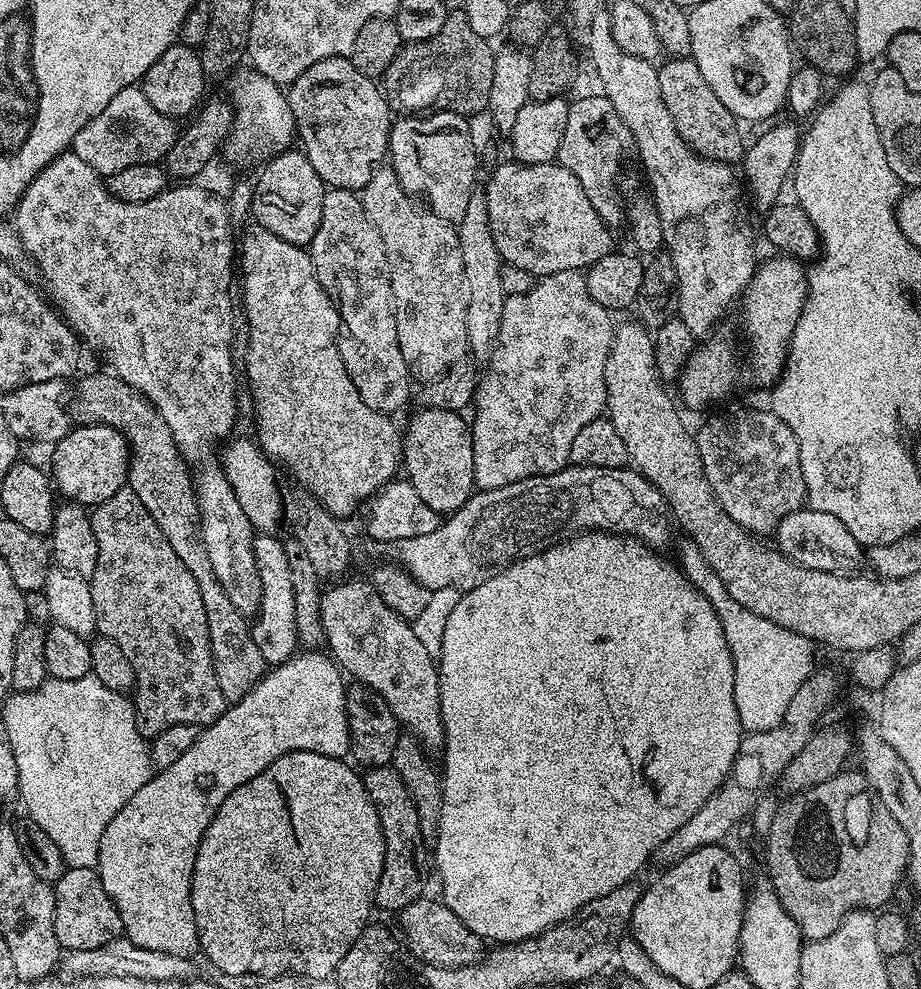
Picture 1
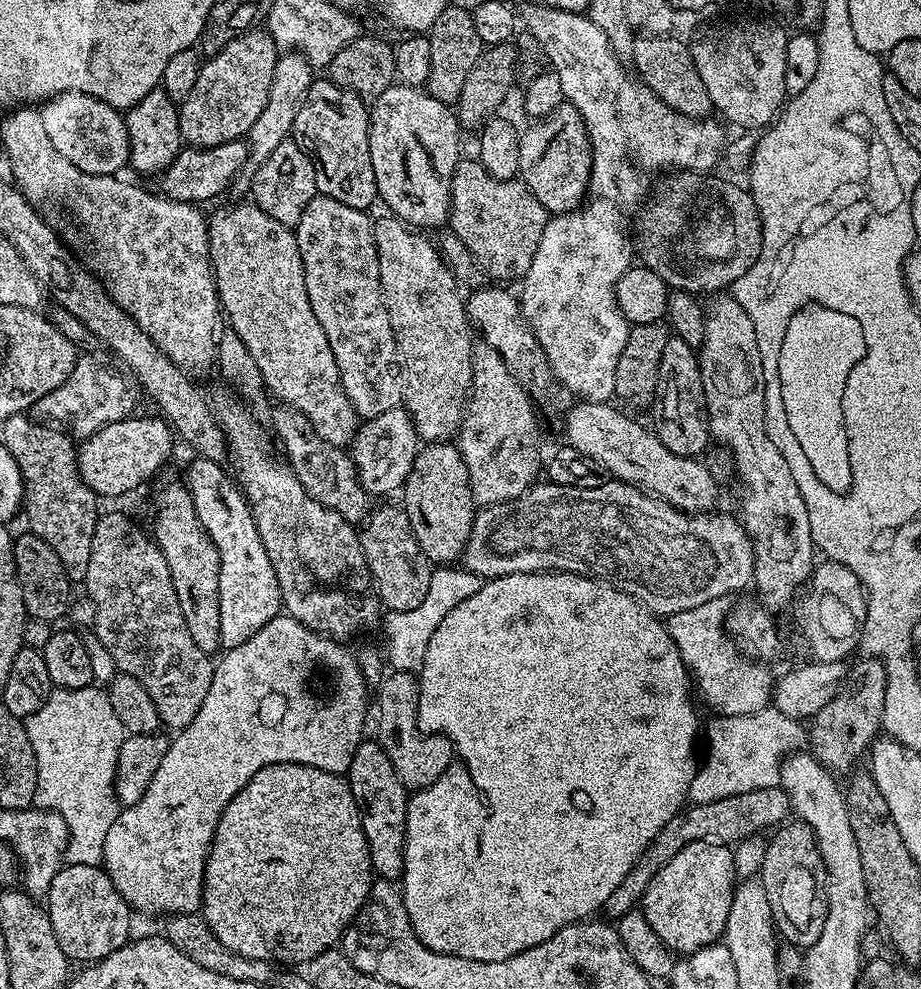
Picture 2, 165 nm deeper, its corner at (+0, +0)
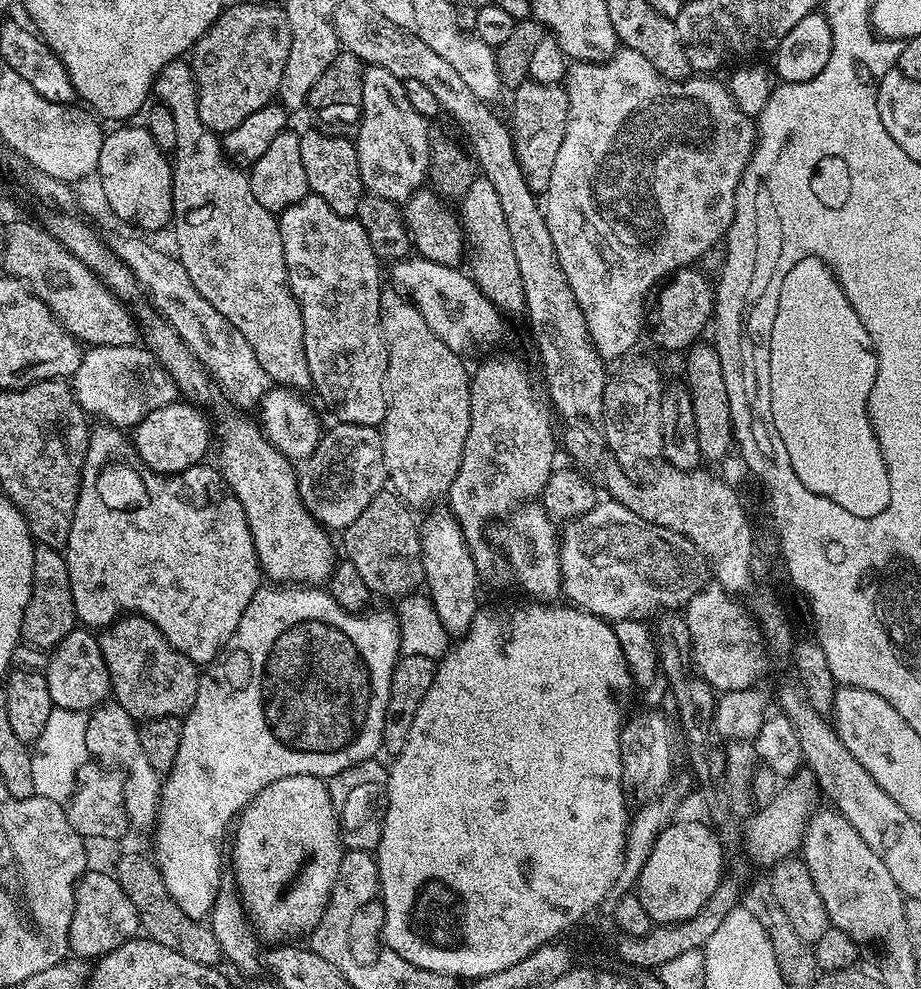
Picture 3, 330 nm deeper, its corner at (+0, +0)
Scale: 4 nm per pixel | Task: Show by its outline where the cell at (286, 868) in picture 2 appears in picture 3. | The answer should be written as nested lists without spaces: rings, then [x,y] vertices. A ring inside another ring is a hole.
[[[294,774],[290,778],[278,778],[278,782],[270,782],[260,791],[252,801],[244,807],[234,824],[236,837],[230,844],[230,870],[236,876],[236,891],[240,894],[240,900],[244,904],[244,913],[248,915],[248,921],[252,923],[256,930],[256,935],[261,941],[268,942],[288,942],[291,936],[300,936],[311,933],[312,929],[318,926],[322,914],[326,910],[328,901],[332,898],[332,891],[338,878],[338,870],[344,861],[345,847],[343,840],[340,839],[340,818],[336,815],[336,807],[330,798],[330,790],[327,783],[321,777],[311,776],[310,774]]]

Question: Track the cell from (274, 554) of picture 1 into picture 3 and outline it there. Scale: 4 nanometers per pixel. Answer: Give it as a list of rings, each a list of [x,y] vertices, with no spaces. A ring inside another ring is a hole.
[[[107,422],[97,423],[88,434],[88,449],[80,475],[78,502],[74,518],[70,522],[70,538],[62,551],[66,566],[70,570],[70,594],[74,598],[76,618],[83,627],[89,630],[104,630],[121,614],[139,614],[154,622],[154,626],[158,626],[158,630],[168,639],[170,646],[174,646],[174,650],[186,654],[186,658],[190,658],[198,666],[207,666],[224,649],[226,642],[230,642],[234,630],[238,630],[238,622],[246,606],[250,606],[250,598],[254,598],[254,594],[262,587],[262,573],[244,508],[238,498],[232,495],[223,475],[216,470],[209,476],[192,475],[196,474],[157,474],[152,469],[143,467],[140,455],[136,452],[136,445],[121,429],[114,428]]]

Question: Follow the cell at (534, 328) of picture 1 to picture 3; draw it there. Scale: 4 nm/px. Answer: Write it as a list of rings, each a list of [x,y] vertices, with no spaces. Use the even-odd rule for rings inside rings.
[[[621,47],[609,60],[603,60],[601,64],[576,62],[569,67],[566,77],[568,121],[564,127],[564,137],[558,146],[558,155],[554,157],[554,170],[550,170],[546,193],[548,201],[545,199],[542,207],[546,230],[550,230],[550,238],[554,238],[558,262],[570,282],[570,290],[574,290],[574,298],[586,320],[588,336],[592,339],[596,352],[605,361],[616,360],[635,346],[636,339],[640,336],[640,327],[643,324],[645,327],[646,324],[644,299],[647,298],[648,291],[650,296],[653,289],[665,278],[671,277],[677,268],[695,265],[699,256],[706,255],[719,240],[721,243],[725,239],[728,227],[732,224],[738,182],[750,162],[752,151],[756,148],[756,125],[753,117],[739,109],[729,89],[723,83],[720,85],[718,81],[710,79],[714,78],[668,80],[658,74],[658,70],[654,70],[654,66],[646,62],[642,54],[626,47]]]

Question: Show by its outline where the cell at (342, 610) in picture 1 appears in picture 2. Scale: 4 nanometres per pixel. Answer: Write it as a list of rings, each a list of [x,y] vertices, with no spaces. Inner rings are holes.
[[[228,392],[211,397],[211,410],[228,440],[227,455],[240,471],[238,484],[244,499],[252,506],[262,546],[266,546],[266,554],[274,566],[283,611],[302,622],[302,626],[341,642],[348,642],[351,636],[376,623],[379,625],[382,605],[379,596],[369,588],[372,576],[360,545],[359,531],[341,514],[308,496],[291,466],[280,460],[279,464],[272,457],[247,412],[249,409]]]

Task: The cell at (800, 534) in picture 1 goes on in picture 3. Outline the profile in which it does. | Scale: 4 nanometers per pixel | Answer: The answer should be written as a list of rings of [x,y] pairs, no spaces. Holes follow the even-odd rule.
[[[611,498],[601,499],[586,514],[576,520],[567,521],[558,539],[563,595],[568,595],[572,599],[569,601],[575,607],[609,622],[648,618],[644,616],[651,612],[660,614],[665,610],[683,609],[688,600],[705,587],[704,575],[707,577],[710,572],[700,549],[694,546],[694,542],[690,542],[690,538],[666,526],[646,522],[641,516]]]

